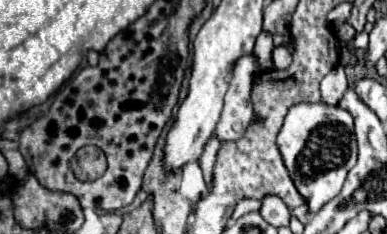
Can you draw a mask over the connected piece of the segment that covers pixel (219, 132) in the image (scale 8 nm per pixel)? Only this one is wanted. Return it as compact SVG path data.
M244 56L236 62L230 88L224 98L222 116L214 132L220 142L242 138L244 130L250 126L254 116L250 92L252 92L256 72L258 72L258 60L254 56Z

